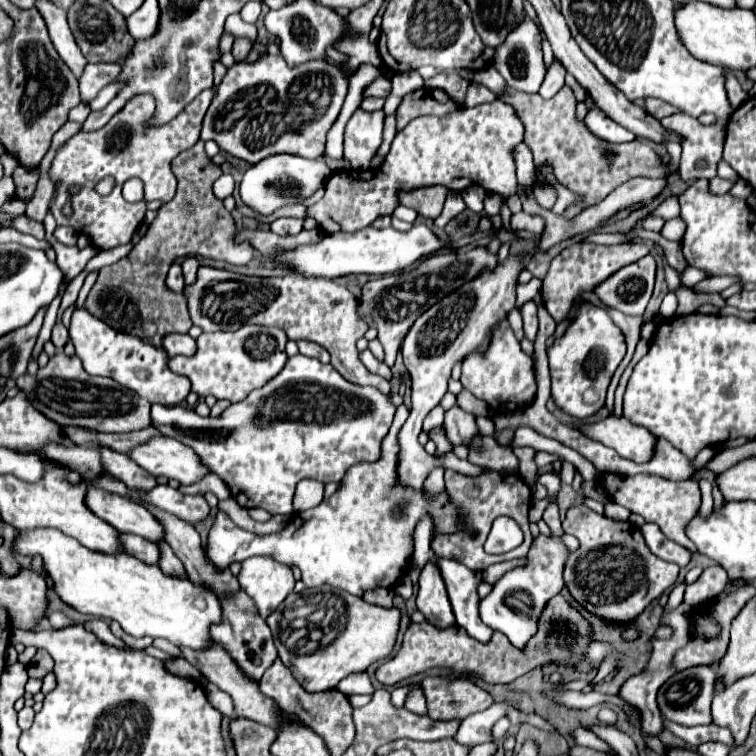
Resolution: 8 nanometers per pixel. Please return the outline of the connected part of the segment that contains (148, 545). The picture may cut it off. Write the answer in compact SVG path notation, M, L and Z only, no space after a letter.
M119 533L119 543L123 547L123 553L141 559L143 563L155 563L159 561L159 547L139 535L131 533Z

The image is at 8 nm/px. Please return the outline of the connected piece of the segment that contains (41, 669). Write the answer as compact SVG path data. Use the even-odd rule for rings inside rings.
M39 649L31 659L31 663L27 665L29 677L35 677L35 679L43 679L51 669L53 669L53 659L45 649Z

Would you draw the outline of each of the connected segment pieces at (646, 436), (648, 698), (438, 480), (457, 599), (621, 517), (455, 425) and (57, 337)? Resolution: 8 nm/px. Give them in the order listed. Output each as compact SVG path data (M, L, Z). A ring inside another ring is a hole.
M611 415L597 423L585 423L579 427L579 431L587 439L599 441L605 447L615 449L621 457L637 463L649 461L655 449L655 435L651 435L645 427L631 423L623 415Z
M687 637L665 639L667 647L663 647L663 655L653 655L647 665L647 671L627 679L625 685L621 687L621 699L629 701L631 705L635 705L641 711L643 729L651 735L659 735L659 731L663 727L661 711L657 707L657 691L663 685L663 681L667 681L675 673L675 671L671 671L671 667L667 667L667 663L671 663L671 655L675 655L675 651L679 649L679 647L673 647L673 645L677 645L677 639L681 639L679 645L683 645Z
M435 467L433 471L431 471L431 475L429 475L429 479L427 479L427 483L425 483L425 487L429 489L429 491L441 491L441 489L445 489L445 483L443 483L443 467Z
M437 557L433 561L439 563L457 625L463 627L473 639L477 639L481 643L489 643L493 631L481 623L479 611L477 611L477 607L479 607L477 587L483 581L481 573L471 571L471 569L463 567L461 563L455 563L453 559Z
M609 502L605 505L606 517L615 521L627 521L631 512L625 507L613 502Z
M453 407L445 413L445 423L447 427L447 437L451 439L451 443L455 445L467 445L471 447L471 441L481 435L475 423L475 417L471 413L465 413L459 407Z
M57 323L57 325L53 327L51 341L53 341L53 345L57 347L57 351L63 351L63 345L69 341L69 333L67 333L67 327L65 327L63 323Z

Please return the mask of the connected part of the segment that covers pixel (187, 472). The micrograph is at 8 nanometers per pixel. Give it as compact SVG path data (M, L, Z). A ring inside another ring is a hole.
M151 437L125 451L125 455L151 475L177 479L181 485L191 485L209 473L189 447L167 437Z

